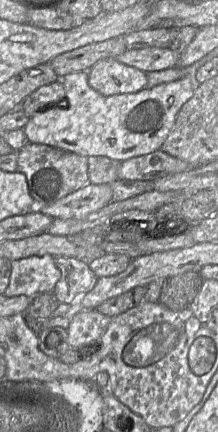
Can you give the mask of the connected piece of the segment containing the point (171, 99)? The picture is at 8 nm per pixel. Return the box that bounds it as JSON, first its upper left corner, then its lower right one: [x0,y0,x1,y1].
[23,71,196,162]

